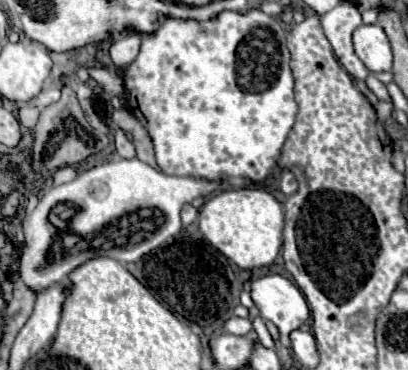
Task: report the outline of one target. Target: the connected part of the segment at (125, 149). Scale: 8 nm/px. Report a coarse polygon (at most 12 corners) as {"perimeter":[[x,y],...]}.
{"perimeter":[[121,128],[115,130],[115,150],[121,158],[135,158],[135,146]]}

